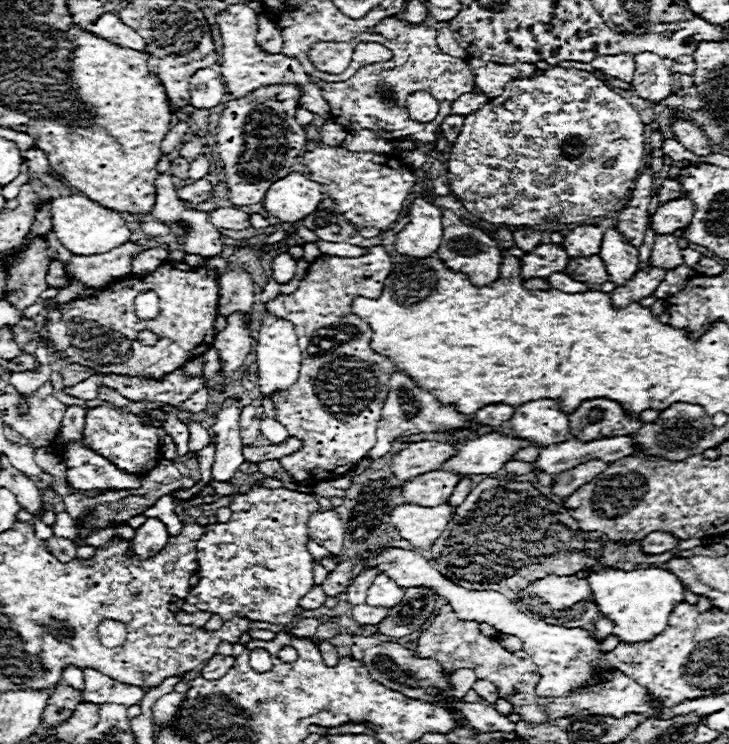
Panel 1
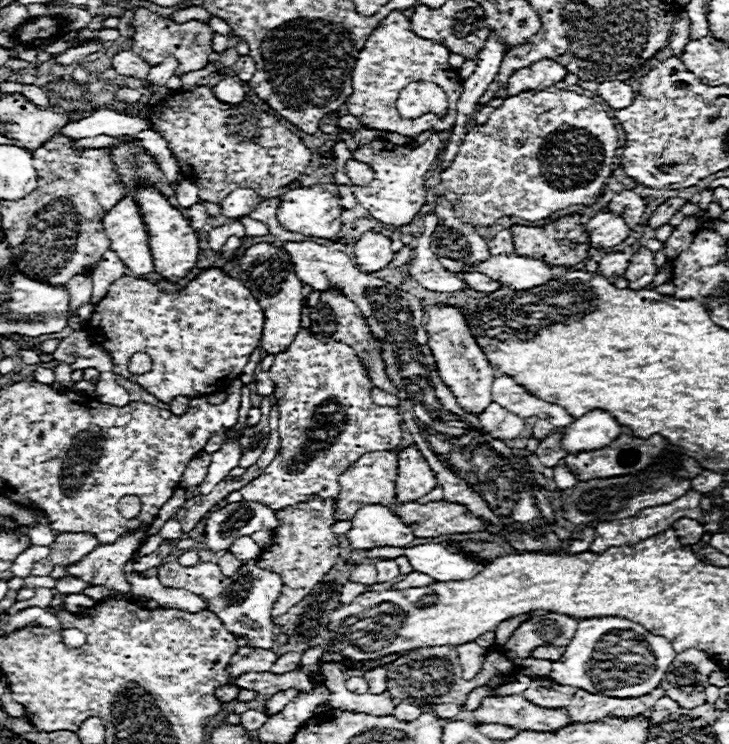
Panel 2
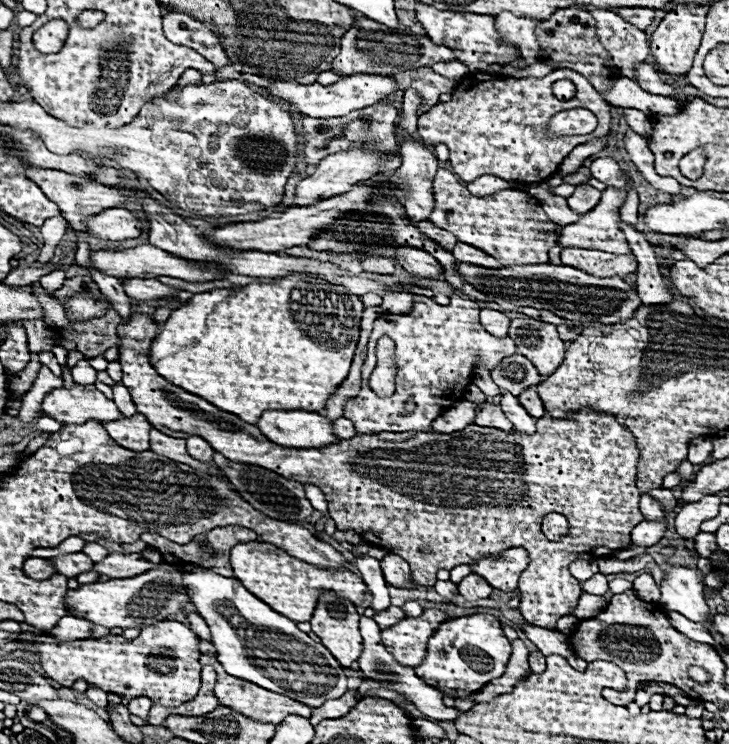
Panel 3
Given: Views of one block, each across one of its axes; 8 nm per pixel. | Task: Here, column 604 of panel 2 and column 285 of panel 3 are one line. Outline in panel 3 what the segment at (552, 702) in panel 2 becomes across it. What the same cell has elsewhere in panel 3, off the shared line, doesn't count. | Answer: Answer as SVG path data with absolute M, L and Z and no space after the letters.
M202 654L200 656L200 664L210 664L216 668L218 672L218 682L216 682L216 688L214 688L214 696L218 698L218 702L222 706L228 706L230 710L246 716L246 718L252 718L252 720L260 720L260 722L268 722L268 724L280 724L284 716L288 714L298 714L298 716L312 716L312 708L302 704L302 702L296 702L288 696L282 696L282 694L276 694L276 692L270 692L270 690L264 690L252 682L246 682L246 680L240 680L240 678L234 678L230 674L224 672L222 664L218 664L218 660L214 656L206 656Z

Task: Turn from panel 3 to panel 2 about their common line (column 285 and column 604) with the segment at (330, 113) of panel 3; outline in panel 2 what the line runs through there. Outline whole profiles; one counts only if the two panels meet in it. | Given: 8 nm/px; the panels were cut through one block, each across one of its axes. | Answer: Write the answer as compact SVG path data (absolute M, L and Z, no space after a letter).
M606 80L598 86L596 90L598 96L602 96L610 108L614 110L622 110L626 108L628 104L632 104L636 92L632 90L632 86L628 86L626 82L620 82L620 80Z

